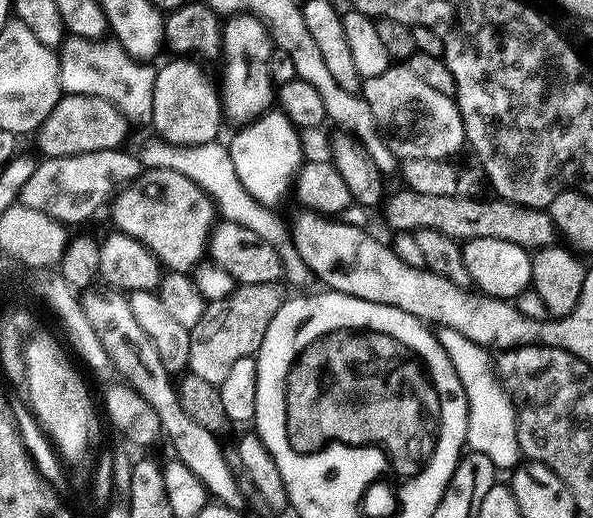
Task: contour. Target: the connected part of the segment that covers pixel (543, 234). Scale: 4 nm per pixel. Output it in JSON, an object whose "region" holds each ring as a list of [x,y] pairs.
{"region":[[[400,189],[394,195],[386,194],[383,199],[385,207],[384,222],[394,232],[417,231],[420,227],[431,227],[447,237],[464,241],[479,237],[495,237],[499,241],[511,241],[524,251],[539,251],[543,247],[554,246],[555,228],[548,210],[540,207],[515,205],[506,199],[488,197],[489,199],[468,199],[464,193],[434,197],[428,193],[415,193]]]}

